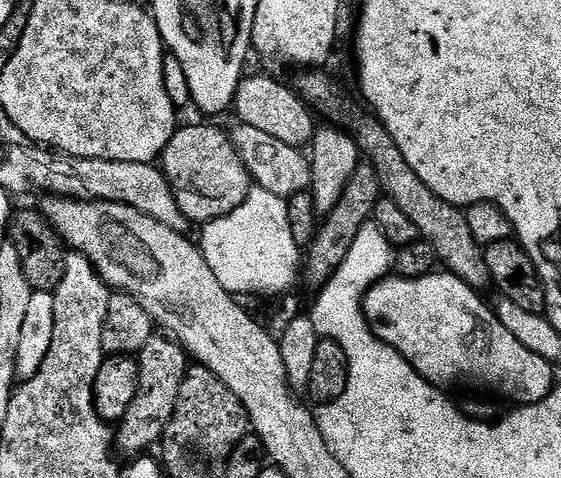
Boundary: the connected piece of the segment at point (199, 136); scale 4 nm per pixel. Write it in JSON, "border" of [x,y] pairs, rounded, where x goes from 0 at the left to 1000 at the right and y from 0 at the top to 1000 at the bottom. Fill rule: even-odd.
{"border":[[[321,264],[291,314],[287,356],[305,383],[323,446],[349,471],[415,446],[451,389],[447,366],[430,337],[410,280],[390,266]]]}

